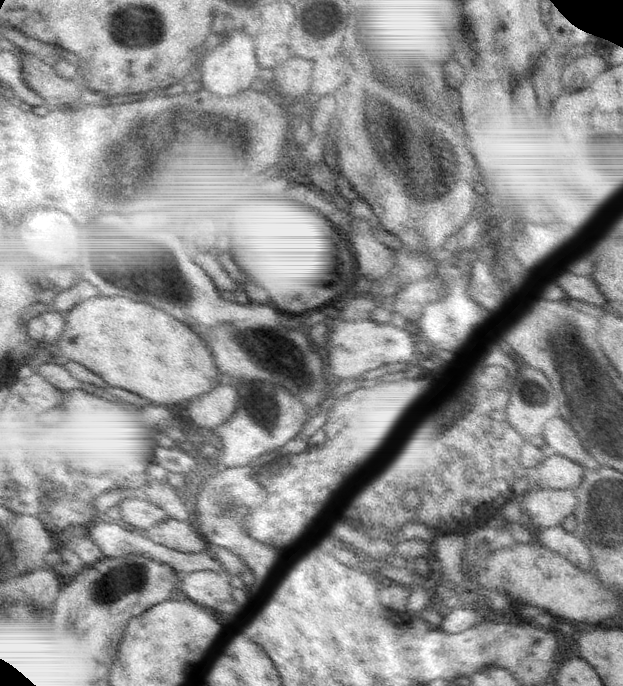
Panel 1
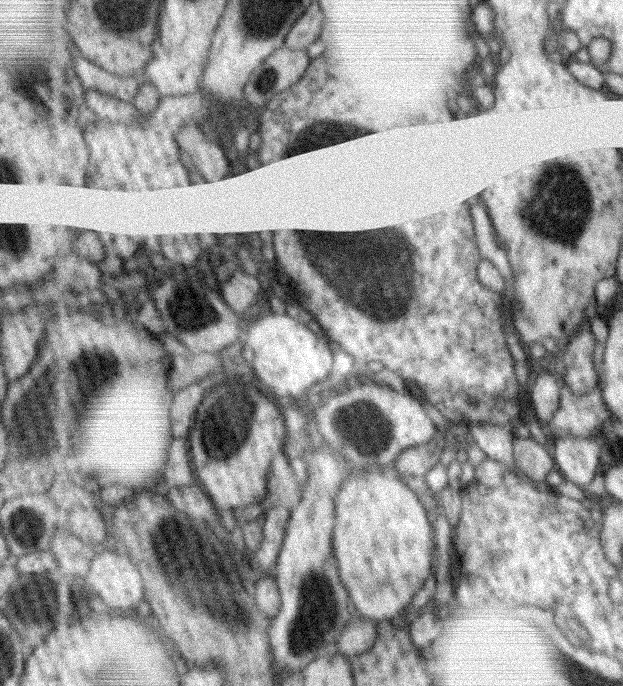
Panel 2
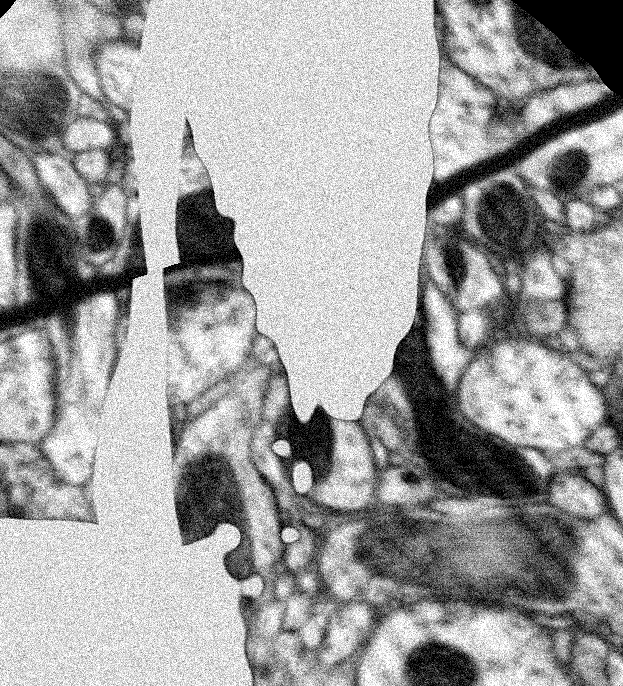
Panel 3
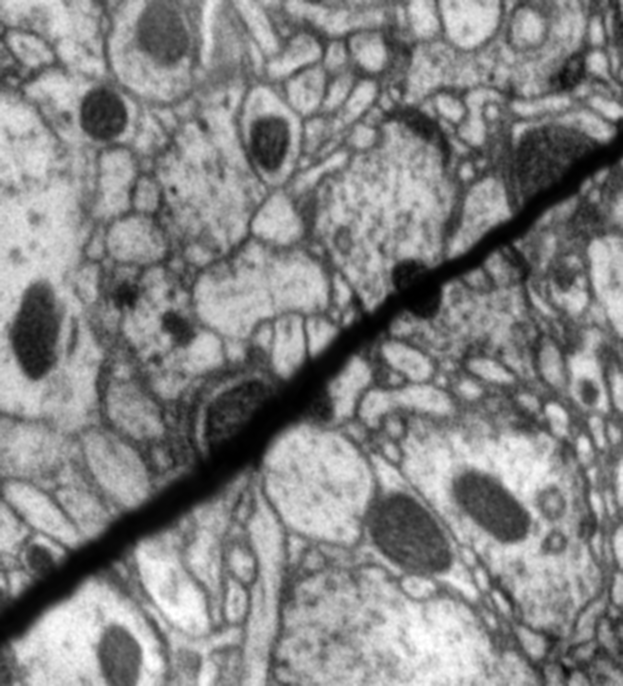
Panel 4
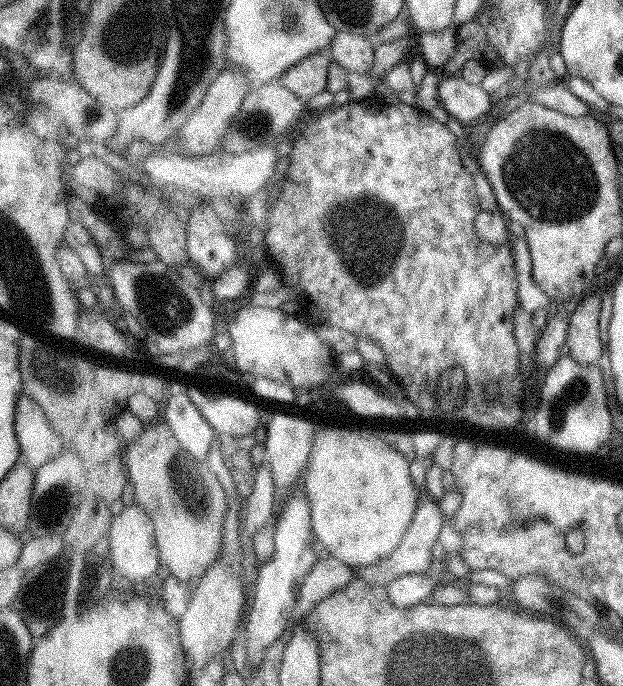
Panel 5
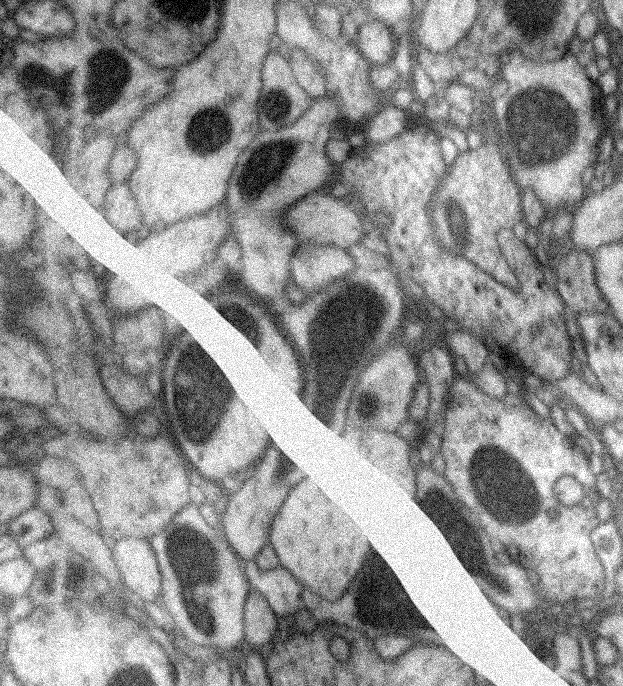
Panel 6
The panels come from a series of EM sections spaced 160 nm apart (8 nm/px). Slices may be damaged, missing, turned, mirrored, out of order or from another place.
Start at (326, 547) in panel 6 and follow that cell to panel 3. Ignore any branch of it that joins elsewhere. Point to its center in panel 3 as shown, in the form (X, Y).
(533, 398)

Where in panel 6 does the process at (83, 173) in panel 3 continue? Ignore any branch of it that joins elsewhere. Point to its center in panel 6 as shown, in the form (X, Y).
(376, 43)

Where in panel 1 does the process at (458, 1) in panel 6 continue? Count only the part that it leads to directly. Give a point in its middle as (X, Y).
(615, 657)

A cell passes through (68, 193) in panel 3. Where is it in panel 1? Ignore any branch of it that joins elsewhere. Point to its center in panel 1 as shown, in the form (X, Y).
(560, 440)

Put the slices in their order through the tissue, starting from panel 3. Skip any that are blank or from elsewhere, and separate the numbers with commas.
3, 1, 2, 5, 4, 6

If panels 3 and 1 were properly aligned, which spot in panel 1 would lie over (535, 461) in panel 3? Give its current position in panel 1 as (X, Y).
(104, 291)

